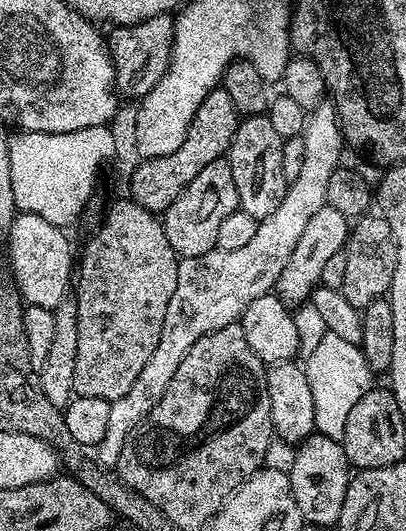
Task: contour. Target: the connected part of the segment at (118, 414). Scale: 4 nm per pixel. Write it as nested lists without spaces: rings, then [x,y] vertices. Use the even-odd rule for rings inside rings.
[[[323,100],[315,110],[309,111],[306,127],[300,136],[304,140],[304,164],[300,167],[300,173],[296,180],[288,183],[284,200],[280,200],[280,208],[276,208],[272,216],[259,221],[256,236],[252,236],[246,247],[236,248],[236,252],[215,248],[204,256],[192,256],[179,261],[176,292],[172,292],[172,300],[168,300],[168,312],[164,312],[160,344],[156,344],[156,352],[152,352],[152,357],[148,359],[148,364],[144,364],[140,376],[136,376],[132,388],[128,388],[120,400],[110,403],[104,440],[100,440],[100,444],[92,450],[99,467],[117,467],[118,457],[120,452],[124,452],[128,436],[148,416],[148,412],[160,404],[160,396],[164,396],[168,384],[172,384],[172,376],[176,376],[176,368],[180,360],[184,360],[188,348],[192,348],[192,344],[196,344],[196,340],[205,334],[238,322],[244,308],[248,308],[256,296],[264,296],[277,287],[280,272],[284,272],[284,264],[288,264],[288,256],[292,256],[292,251],[296,249],[308,220],[312,220],[312,216],[316,216],[316,212],[326,205],[328,179],[343,161],[342,126],[338,122],[338,112],[333,101]]]

